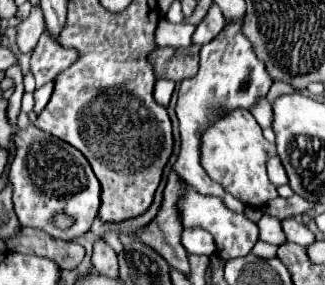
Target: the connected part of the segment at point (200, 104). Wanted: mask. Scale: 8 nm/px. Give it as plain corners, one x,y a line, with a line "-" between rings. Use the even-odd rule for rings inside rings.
243,18
241,20
227,20
223,30
207,44
201,46
199,50
199,70
193,78
187,78
179,86
177,94
177,120
179,120
179,134
181,134
181,150
177,156
177,162
173,164
173,170
187,180
191,186
197,186
201,194
215,194
225,200
225,204
231,210
243,212
245,204
227,194
217,182
213,182
203,166
199,164
199,148
201,148
201,134
219,118
227,116
229,110
245,108
251,110
267,92
269,86
273,84
263,62
255,58
255,50
251,42
245,38
243,30

